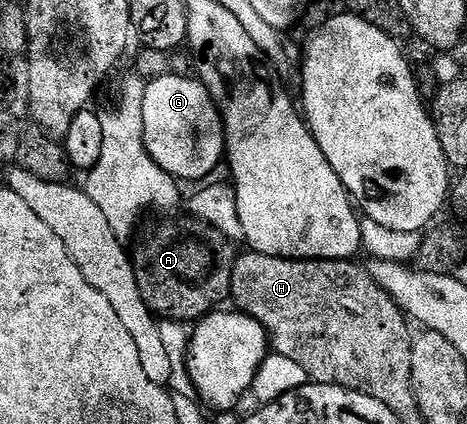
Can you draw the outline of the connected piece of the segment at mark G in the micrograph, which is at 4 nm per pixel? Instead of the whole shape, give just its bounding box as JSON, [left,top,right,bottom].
[143,73,226,180]

